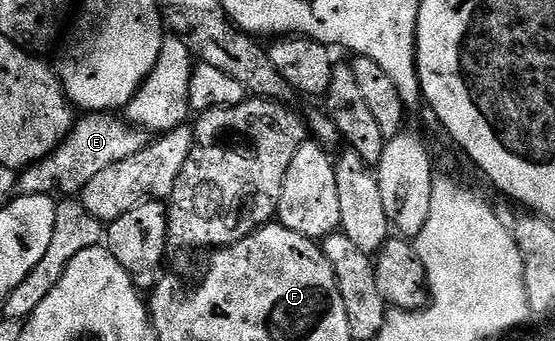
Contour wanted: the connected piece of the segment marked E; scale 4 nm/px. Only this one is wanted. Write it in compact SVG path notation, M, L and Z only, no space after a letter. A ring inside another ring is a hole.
M91 112L83 119L76 121L71 127L71 131L67 133L67 137L51 151L50 154L44 156L40 162L33 162L26 167L18 175L17 190L19 194L28 194L29 196L37 196L38 194L58 195L58 190L63 196L79 196L82 195L84 188L89 184L89 180L93 180L93 176L97 176L97 172L101 172L101 168L109 168L109 164L117 164L121 160L129 160L129 156L133 156L137 152L141 152L149 144L148 131L142 128L136 128L130 122L119 116L112 116L107 112Z

